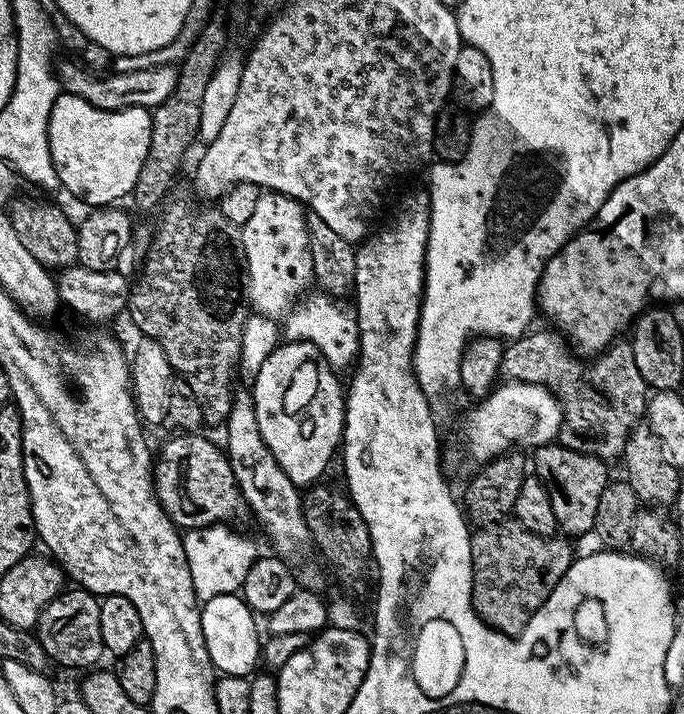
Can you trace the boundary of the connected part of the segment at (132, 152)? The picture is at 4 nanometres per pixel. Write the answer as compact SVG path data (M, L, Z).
M61 94L54 102L54 110L50 110L50 122L47 126L50 154L60 179L60 188L92 204L88 206L112 206L120 202L127 192L129 195L136 187L138 170L142 170L142 162L149 149L151 125L152 113L149 109L123 108L113 112L98 110L98 106L82 102L82 98Z

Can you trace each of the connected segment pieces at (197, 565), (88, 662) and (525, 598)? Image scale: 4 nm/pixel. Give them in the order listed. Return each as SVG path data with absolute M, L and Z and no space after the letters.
M227 525L189 529L182 538L197 599L205 602L218 595L237 593L244 585L250 566L258 558L252 541Z
M76 586L73 589L73 592L65 590L59 596L55 596L46 606L46 610L42 610L34 635L53 665L61 664L64 668L92 670L99 665L96 663L106 656L102 642L100 600L82 587Z
M512 518L499 524L485 524L472 532L472 605L493 632L503 632L513 638L520 635L532 615L544 605L546 598L550 598L554 586L558 586L566 570L570 570L574 553L567 543L571 544L559 535L546 537L534 534Z

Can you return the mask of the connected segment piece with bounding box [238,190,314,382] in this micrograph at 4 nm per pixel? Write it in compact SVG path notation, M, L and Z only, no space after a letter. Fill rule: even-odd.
M267 190L261 191L260 197L258 198L258 202L254 209L254 215L251 216L250 222L246 222L242 226L242 231L240 234L240 241L242 242L242 246L244 247L244 263L248 266L248 302L251 308L251 313L246 322L246 326L242 328L243 330L243 338L240 340L240 359L238 361L238 370L239 373L243 374L246 378L245 381L251 382L255 380L256 375L258 374L258 370L262 368L262 363L265 362L266 358L270 356L270 354L274 351L274 349L279 345L280 338L278 338L278 328L275 322L266 317L266 316L280 316L283 312L288 312L292 308L292 303L295 302L296 299L299 298L300 295L303 294L304 291L307 290L308 287L313 287L314 277L312 275L312 266L311 266L311 254L310 254L310 246L308 245L307 240L307 222L305 220L305 209L301 206L299 201L292 199L290 196L284 196L281 192L270 192Z

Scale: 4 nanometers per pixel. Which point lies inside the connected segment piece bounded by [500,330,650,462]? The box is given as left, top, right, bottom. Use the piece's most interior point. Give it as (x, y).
(603, 399)

